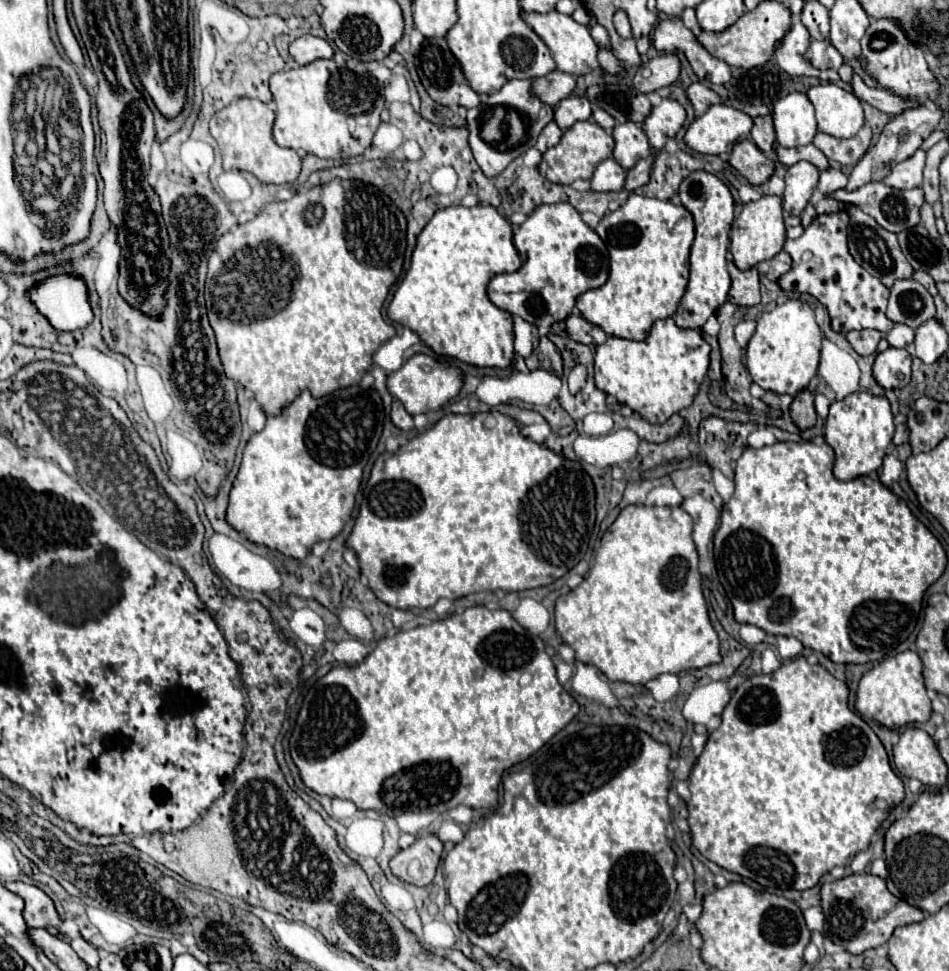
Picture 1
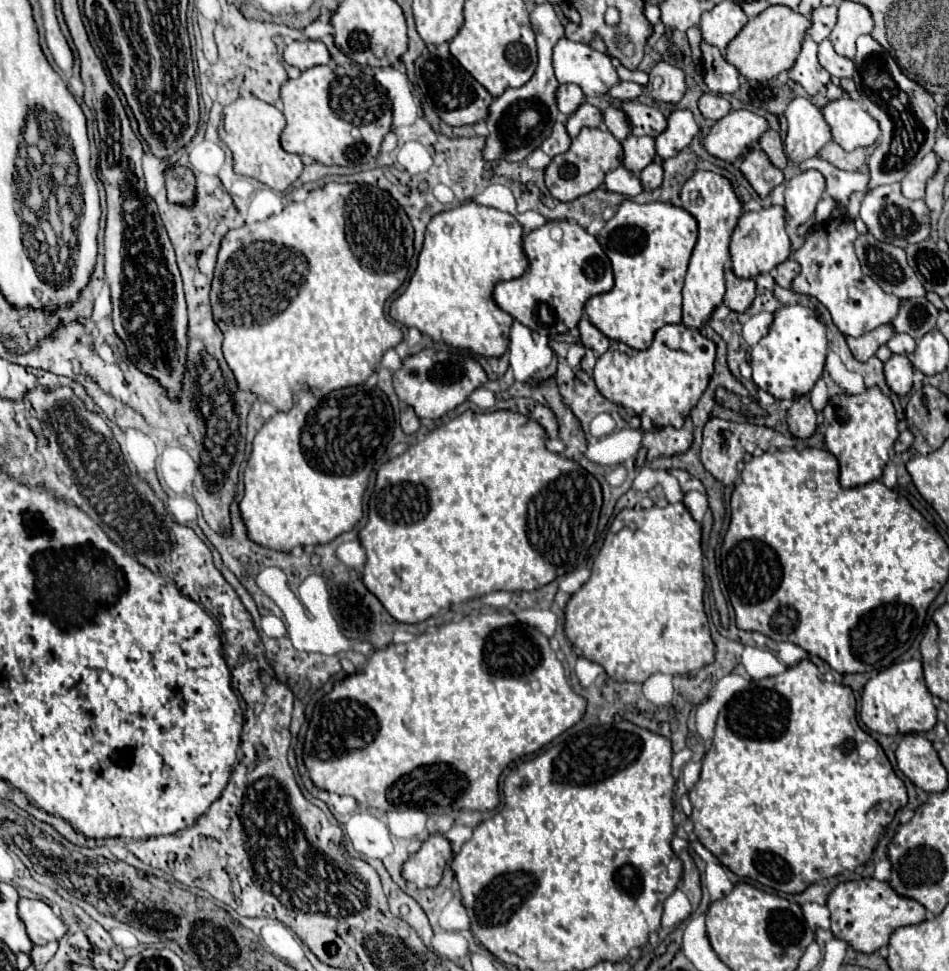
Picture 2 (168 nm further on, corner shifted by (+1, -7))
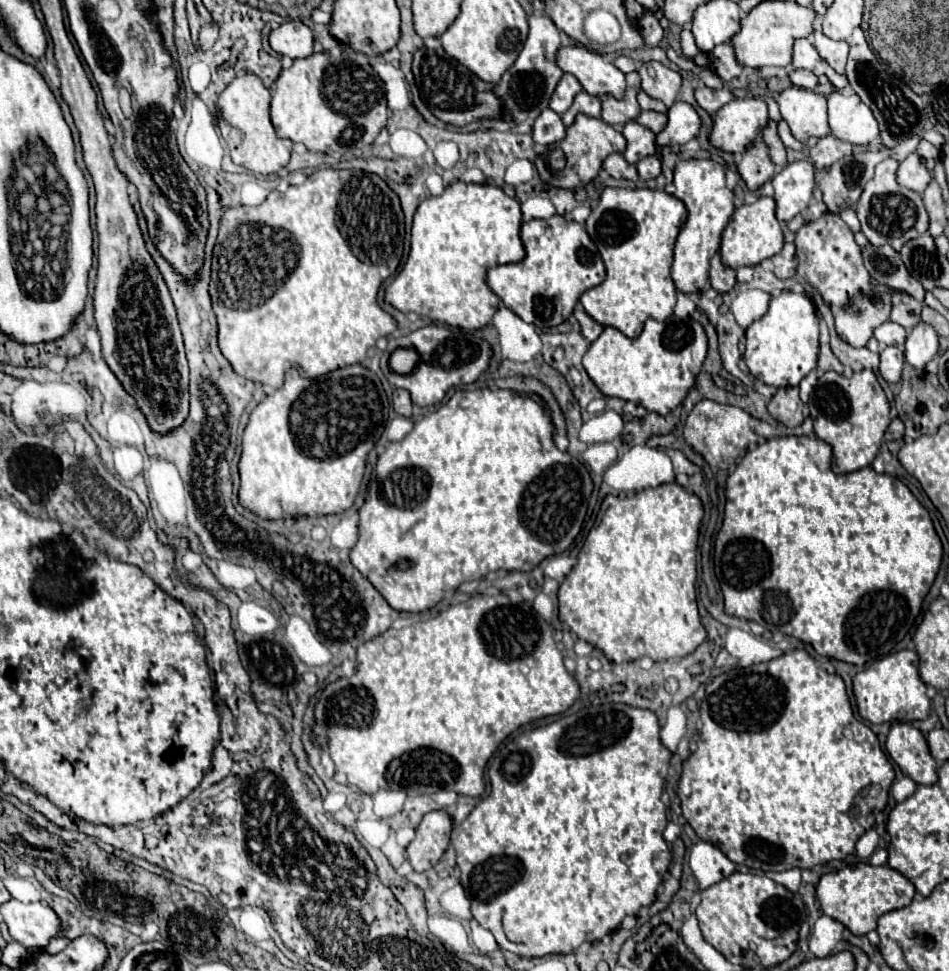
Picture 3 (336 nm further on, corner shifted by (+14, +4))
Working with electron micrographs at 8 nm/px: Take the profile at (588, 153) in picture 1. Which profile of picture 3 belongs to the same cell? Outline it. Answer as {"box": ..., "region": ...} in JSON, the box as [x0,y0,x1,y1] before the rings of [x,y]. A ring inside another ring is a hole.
{"box":[535,115,627,189],"region":[[[577,115],[575,123],[567,129],[567,137],[559,143],[559,149],[565,155],[565,169],[551,173],[545,165],[543,159],[535,161],[535,167],[539,171],[539,177],[553,185],[553,187],[563,187],[563,189],[577,189],[577,187],[585,187],[589,181],[593,181],[597,177],[597,173],[603,167],[603,161],[607,155],[611,153],[623,153],[627,147],[627,141],[623,137],[623,133],[615,127],[611,127],[609,123],[605,123],[603,119],[593,119],[587,115]]]}

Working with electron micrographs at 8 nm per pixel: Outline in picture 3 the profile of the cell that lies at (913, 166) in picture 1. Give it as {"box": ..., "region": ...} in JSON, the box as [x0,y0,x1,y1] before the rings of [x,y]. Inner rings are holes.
{"box":[897,153,933,193],"region":[[[911,153],[905,161],[901,161],[899,171],[897,171],[897,183],[901,183],[903,187],[923,193],[925,187],[931,183],[931,179],[933,179],[931,171],[919,163],[917,153]]]}

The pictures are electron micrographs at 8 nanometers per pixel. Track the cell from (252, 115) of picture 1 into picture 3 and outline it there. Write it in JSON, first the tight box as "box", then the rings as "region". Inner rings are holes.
{"box":[217,73,293,175],"region":[[[253,73],[235,77],[219,95],[217,101],[219,129],[229,145],[233,163],[243,165],[261,175],[273,175],[279,169],[283,169],[289,163],[289,155],[293,147],[289,139],[281,139],[275,135],[275,129],[269,119],[269,101],[271,101],[269,89],[263,85],[261,77]]]}

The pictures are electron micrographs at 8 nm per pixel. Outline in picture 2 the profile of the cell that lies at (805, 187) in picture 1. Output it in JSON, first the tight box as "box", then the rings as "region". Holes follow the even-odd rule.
{"box":[786,170,824,228],"region":[[[806,170],[786,182],[786,224],[792,228],[798,228],[802,222],[806,222],[824,192],[824,178],[818,170]]]}

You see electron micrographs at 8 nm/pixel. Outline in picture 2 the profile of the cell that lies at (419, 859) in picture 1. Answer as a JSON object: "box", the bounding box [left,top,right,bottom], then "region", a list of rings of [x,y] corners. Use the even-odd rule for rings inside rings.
{"box":[402,834,450,888],"region":[[[432,834],[424,840],[422,848],[408,862],[404,862],[402,878],[418,888],[434,888],[442,880],[442,870],[450,856],[450,842],[440,834]]]}

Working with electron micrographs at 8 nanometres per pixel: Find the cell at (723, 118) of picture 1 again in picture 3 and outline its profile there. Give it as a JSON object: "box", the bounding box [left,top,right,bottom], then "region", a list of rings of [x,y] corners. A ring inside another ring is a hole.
{"box":[711,99,769,153],"region":[[[735,99],[713,115],[711,145],[729,151],[745,153],[769,123],[767,103],[761,99]]]}

